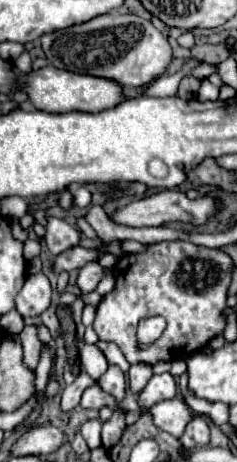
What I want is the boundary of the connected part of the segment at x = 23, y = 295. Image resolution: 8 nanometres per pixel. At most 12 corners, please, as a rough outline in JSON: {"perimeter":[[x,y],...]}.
{"perimeter":[[44,273],[28,275],[16,297],[24,319],[48,309],[52,287]]}

